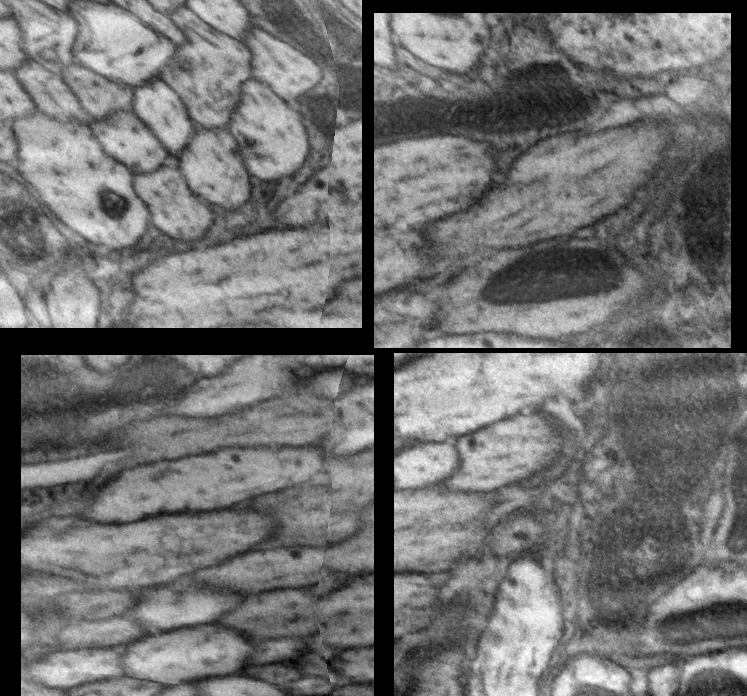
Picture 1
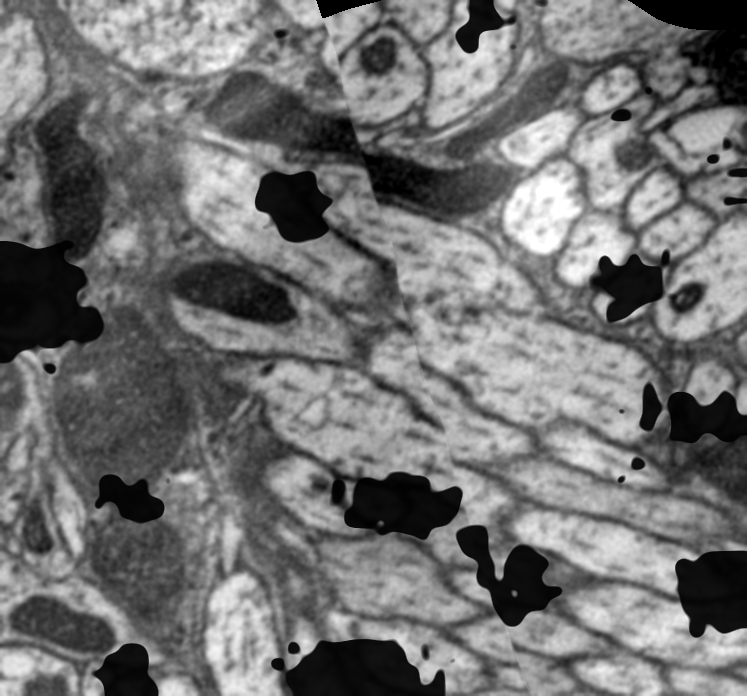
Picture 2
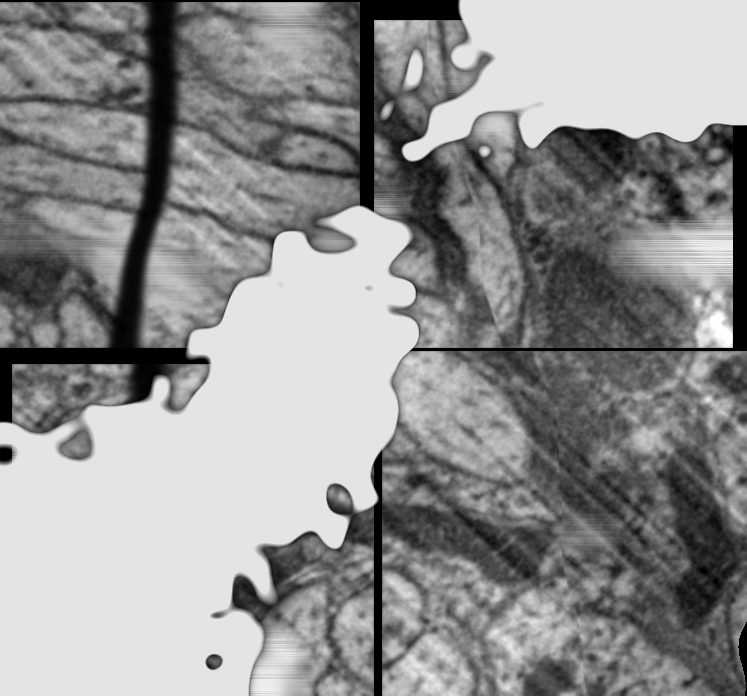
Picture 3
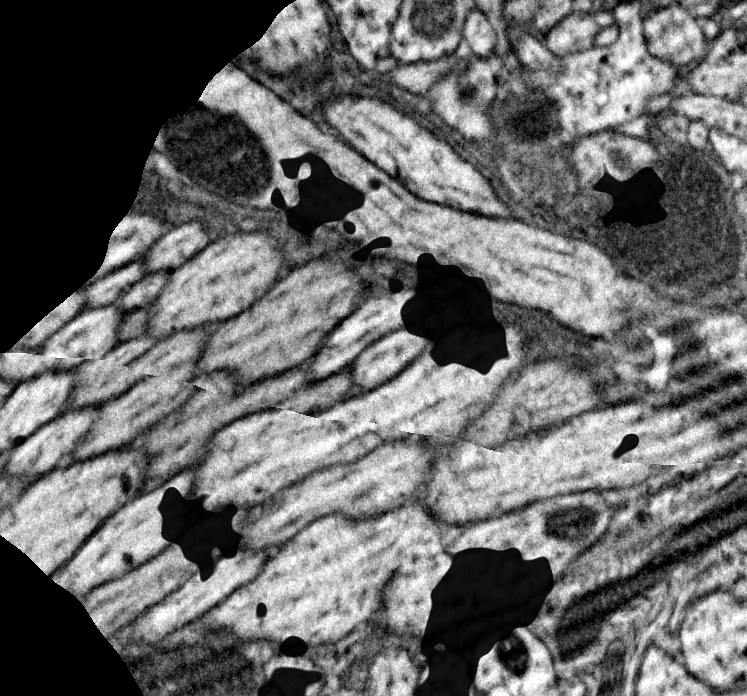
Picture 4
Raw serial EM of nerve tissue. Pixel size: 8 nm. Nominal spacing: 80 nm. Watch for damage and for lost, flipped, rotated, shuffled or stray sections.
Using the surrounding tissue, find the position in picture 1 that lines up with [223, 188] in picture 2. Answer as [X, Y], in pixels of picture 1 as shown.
[563, 177]

